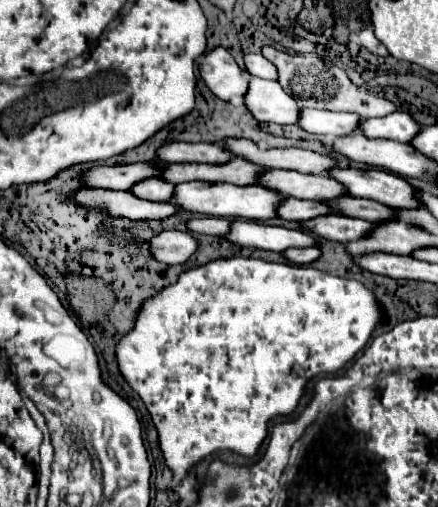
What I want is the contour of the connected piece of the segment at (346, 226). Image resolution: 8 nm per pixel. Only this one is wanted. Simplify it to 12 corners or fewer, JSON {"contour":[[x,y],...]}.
{"contour":[[346,215],[302,223],[322,239],[358,241],[376,227]]}

